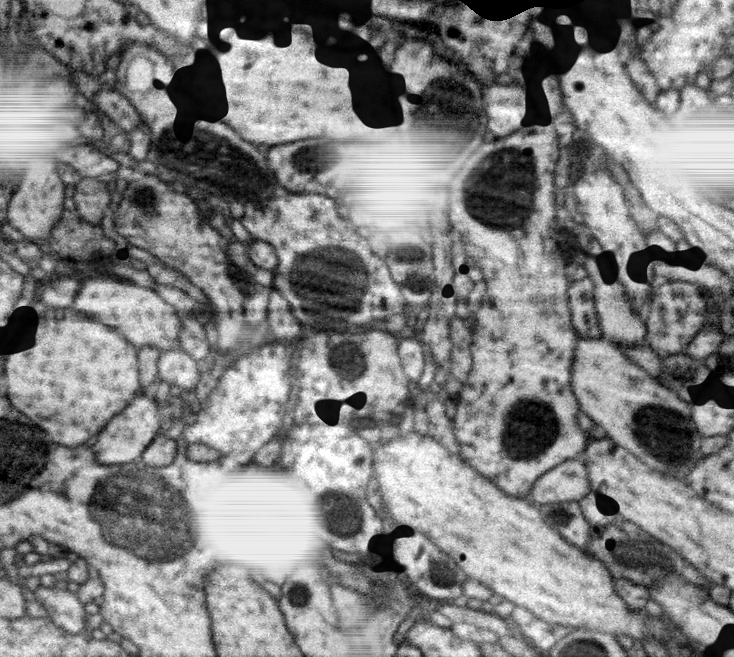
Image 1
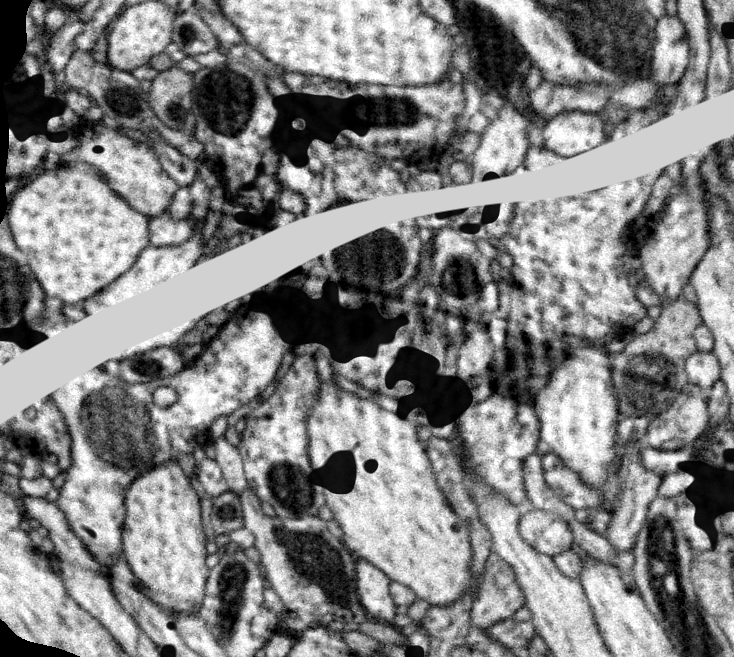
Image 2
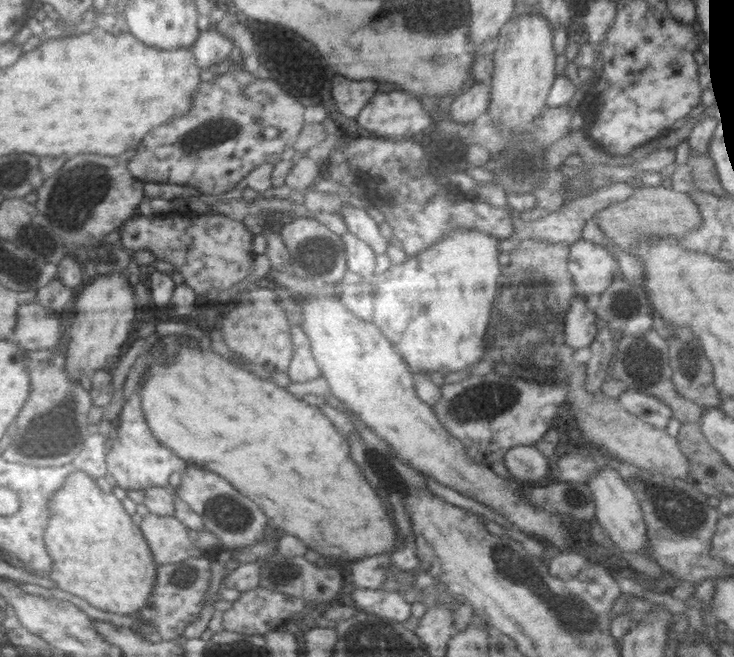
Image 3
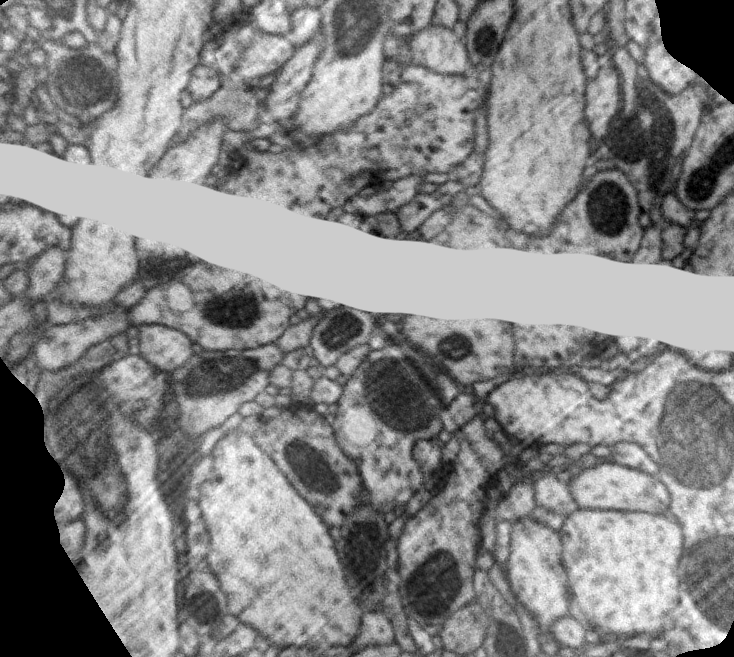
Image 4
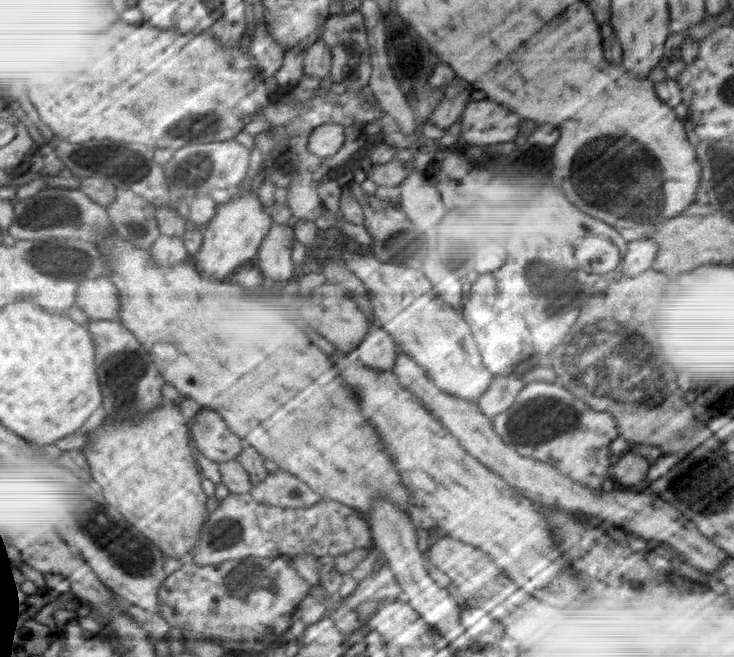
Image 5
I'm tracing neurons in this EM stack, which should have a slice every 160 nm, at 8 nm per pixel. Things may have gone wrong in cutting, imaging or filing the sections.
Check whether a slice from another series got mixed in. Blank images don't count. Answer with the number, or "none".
none

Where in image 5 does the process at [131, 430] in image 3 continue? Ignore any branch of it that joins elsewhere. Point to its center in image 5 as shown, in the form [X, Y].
[211, 434]

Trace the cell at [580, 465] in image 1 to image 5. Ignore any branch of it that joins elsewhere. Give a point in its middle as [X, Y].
[630, 470]

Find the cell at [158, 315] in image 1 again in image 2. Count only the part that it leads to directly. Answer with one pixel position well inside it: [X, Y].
[133, 171]

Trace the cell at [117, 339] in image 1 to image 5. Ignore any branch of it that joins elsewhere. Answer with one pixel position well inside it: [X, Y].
[35, 370]

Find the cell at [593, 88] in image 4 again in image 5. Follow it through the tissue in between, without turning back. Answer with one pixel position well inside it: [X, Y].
[478, 623]

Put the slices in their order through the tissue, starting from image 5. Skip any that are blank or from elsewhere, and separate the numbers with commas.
5, 3, 2, 4, 1

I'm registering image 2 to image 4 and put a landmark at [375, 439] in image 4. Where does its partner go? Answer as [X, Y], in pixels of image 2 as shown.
[350, 174]

